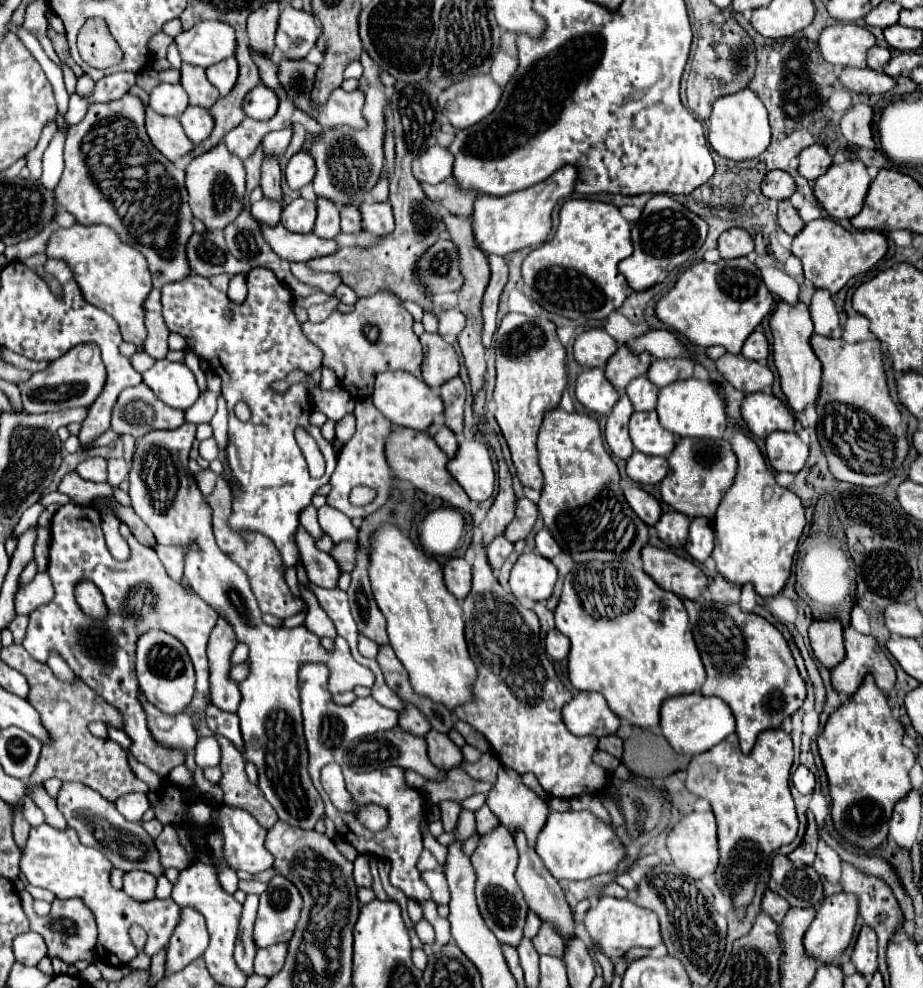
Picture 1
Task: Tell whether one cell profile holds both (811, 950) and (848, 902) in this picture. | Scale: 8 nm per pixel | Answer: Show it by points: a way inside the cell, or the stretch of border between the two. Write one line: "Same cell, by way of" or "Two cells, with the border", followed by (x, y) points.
Same cell, by way of (811, 948)

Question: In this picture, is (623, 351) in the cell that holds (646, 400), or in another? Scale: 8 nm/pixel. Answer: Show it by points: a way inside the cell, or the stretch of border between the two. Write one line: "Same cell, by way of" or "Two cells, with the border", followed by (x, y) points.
Two cells, with the border (624, 394), (626, 386), (628, 386), (628, 384), (634, 378), (639, 378), (640, 376), (646, 375)

